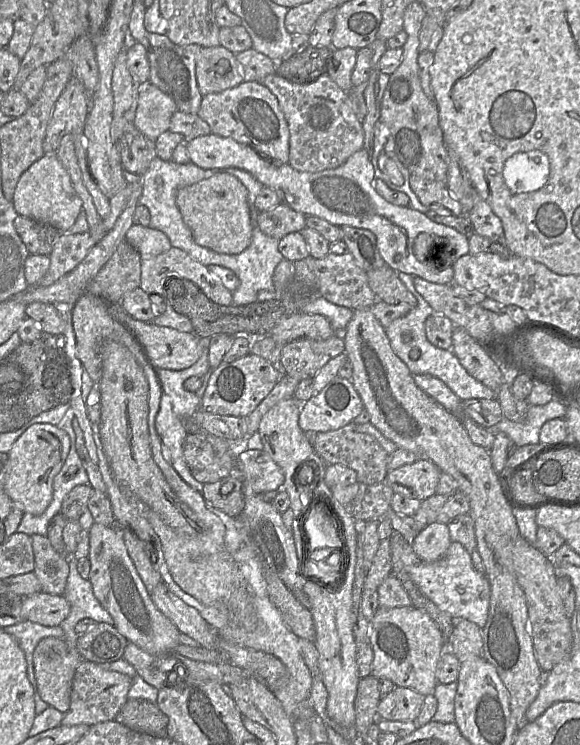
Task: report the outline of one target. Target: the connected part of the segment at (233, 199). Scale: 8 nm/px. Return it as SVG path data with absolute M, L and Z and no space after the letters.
M216 173L208 179L181 188L176 204L194 241L220 254L243 252L252 241L253 227L247 188L233 175Z

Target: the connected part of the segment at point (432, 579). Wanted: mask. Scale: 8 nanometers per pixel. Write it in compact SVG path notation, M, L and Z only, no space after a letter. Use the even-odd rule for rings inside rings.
M452 541L441 559L411 568L410 575L420 590L453 618L467 619L481 629L486 625L491 596L489 580L474 568L470 555L459 542Z

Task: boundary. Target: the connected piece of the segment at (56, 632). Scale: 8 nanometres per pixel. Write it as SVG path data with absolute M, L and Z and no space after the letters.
M23 620L15 625L4 627L3 630L13 636L25 654L27 663L27 676L33 689L36 715L42 713L49 705L44 702L38 692L34 664L33 652L39 641L46 637L64 639L64 631L59 626L43 626L35 622Z

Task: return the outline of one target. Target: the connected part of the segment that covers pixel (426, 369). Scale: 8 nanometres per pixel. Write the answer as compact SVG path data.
M396 271L396 274L400 281L416 298L417 305L412 308L407 315L394 320L385 328L394 353L407 365L413 375L427 374L440 379L462 401L473 398L496 399L496 393L469 375L451 349L440 349L429 342L425 332L425 321L435 312L422 295L416 291L413 284L414 276L399 271Z

